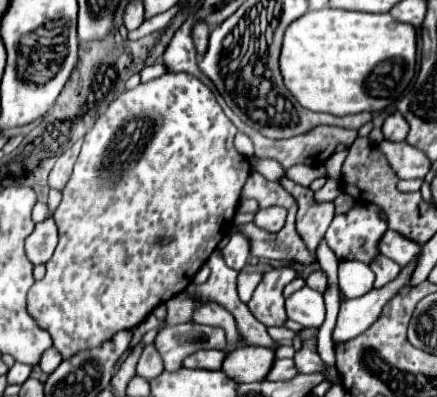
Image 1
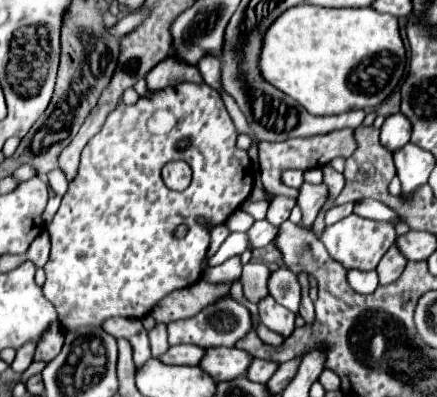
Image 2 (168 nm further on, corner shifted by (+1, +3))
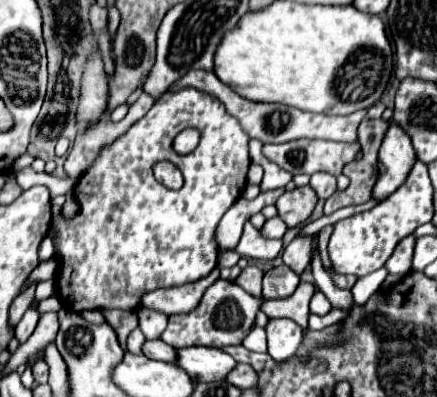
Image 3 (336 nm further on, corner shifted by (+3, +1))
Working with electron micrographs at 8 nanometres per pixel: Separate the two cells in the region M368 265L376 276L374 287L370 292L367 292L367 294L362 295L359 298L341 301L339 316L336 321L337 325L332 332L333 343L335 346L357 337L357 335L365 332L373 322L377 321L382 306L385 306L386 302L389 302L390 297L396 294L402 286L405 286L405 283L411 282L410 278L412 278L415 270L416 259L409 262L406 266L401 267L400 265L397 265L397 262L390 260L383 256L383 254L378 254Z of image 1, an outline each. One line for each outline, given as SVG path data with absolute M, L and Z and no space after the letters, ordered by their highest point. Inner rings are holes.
M378 254L368 265L376 276L374 288L383 288L389 282L393 282L402 269L400 265L397 265L397 262L390 260L383 254Z
M416 259L402 267L397 278L383 288L373 287L370 292L359 298L342 300L337 325L332 332L334 345L343 344L357 337L365 332L373 322L376 322L382 306L385 306L390 297L405 286L405 283L411 282L410 278L412 278L415 265Z

